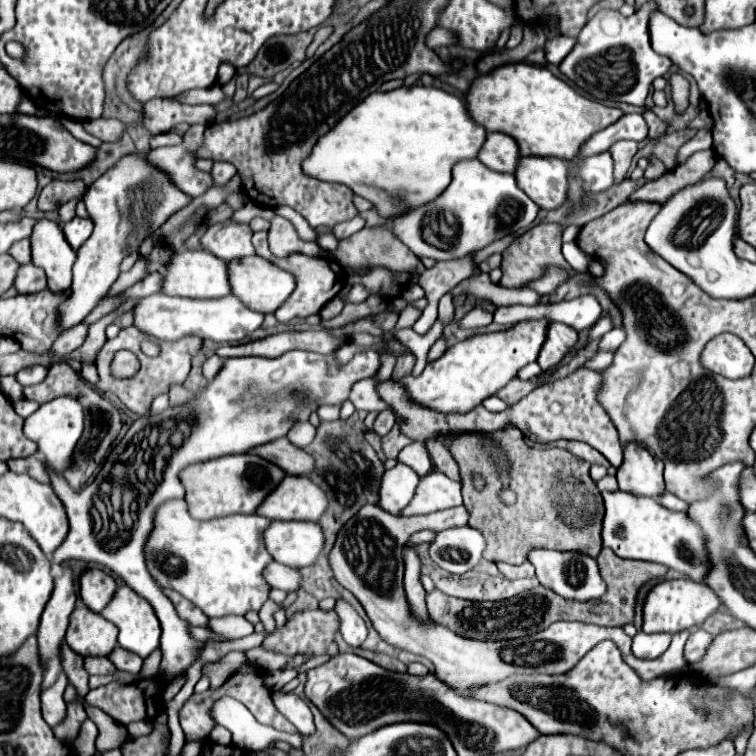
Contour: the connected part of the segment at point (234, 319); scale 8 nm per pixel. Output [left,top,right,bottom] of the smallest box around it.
[134,294,264,342]

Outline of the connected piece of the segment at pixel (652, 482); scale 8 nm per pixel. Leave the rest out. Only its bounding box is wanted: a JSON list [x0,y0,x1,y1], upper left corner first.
[616,442,666,498]

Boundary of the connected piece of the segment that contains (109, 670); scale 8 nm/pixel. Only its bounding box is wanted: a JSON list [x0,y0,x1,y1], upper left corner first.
[84,656,116,674]

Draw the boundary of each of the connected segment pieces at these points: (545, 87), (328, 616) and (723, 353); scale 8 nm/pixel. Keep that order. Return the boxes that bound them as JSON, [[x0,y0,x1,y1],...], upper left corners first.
[[466,62,622,160],[262,610,340,656],[700,334,754,380]]

